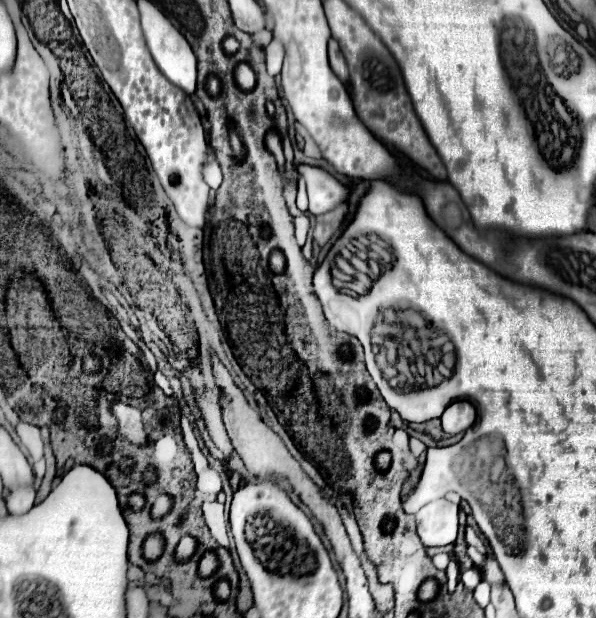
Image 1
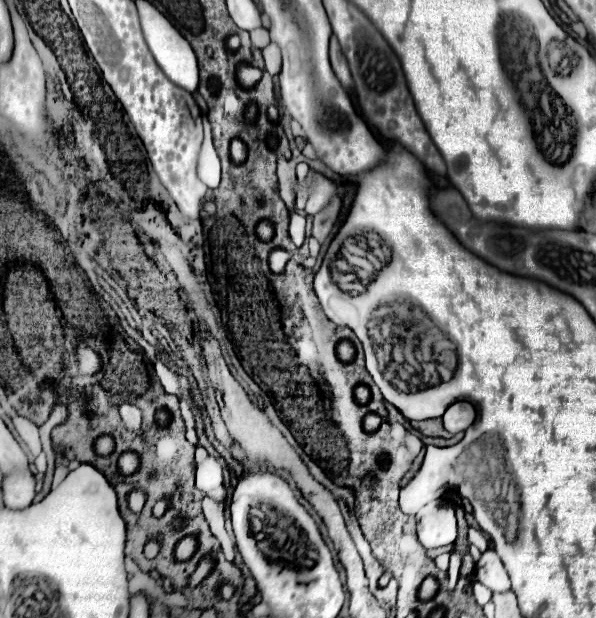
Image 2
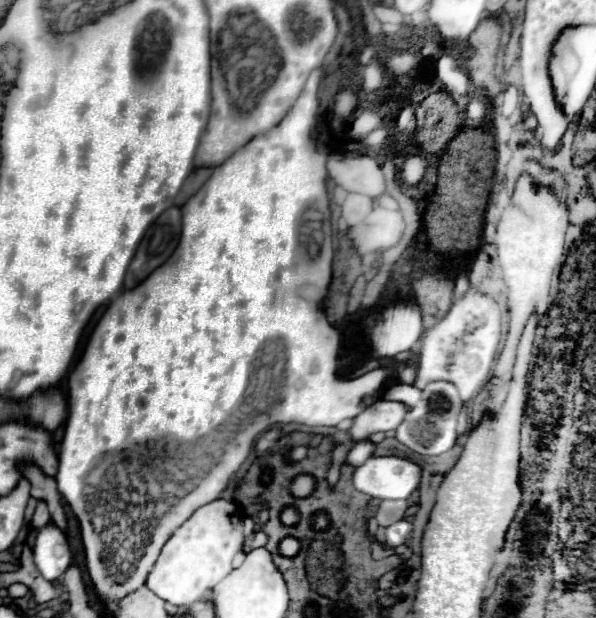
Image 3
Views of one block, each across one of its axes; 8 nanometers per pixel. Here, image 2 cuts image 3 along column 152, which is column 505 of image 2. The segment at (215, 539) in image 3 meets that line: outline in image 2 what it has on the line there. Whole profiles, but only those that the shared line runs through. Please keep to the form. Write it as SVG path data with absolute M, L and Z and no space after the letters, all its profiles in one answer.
M488 548L486 552L482 552L480 560L476 562L474 576L476 576L476 582L484 584L492 592L502 594L502 592L508 592L510 590L508 572L506 572L504 564L500 562L500 556L496 554L494 548Z

